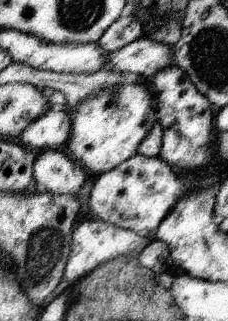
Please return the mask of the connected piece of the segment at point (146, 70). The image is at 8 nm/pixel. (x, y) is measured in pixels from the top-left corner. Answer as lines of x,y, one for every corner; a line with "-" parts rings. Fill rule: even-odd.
144,35
117,51
107,52
111,70
148,80
157,71
171,66
171,57
172,47
151,41

